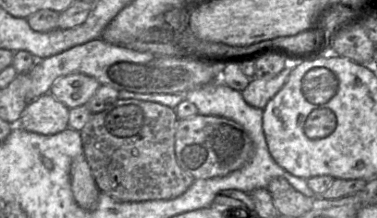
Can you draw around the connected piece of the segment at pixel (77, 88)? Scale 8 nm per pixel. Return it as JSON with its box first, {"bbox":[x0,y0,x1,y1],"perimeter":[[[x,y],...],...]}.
{"bbox":[50,74,101,109],"perimeter":[[[71,74],[57,79],[50,89],[50,94],[72,109],[86,105],[100,86],[101,83],[93,77]]]}

